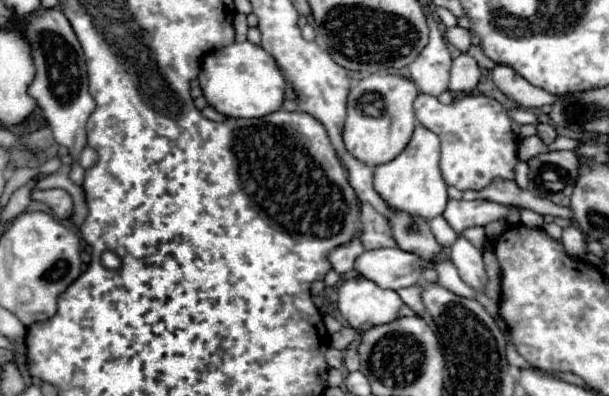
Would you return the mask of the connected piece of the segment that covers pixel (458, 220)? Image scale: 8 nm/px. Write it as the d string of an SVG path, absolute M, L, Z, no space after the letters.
M449 198L447 208L443 212L443 218L447 220L447 224L461 234L465 228L471 226L487 226L493 220L501 220L507 218L511 206L503 206L503 204L495 204L495 202L487 202L487 200L453 200Z

